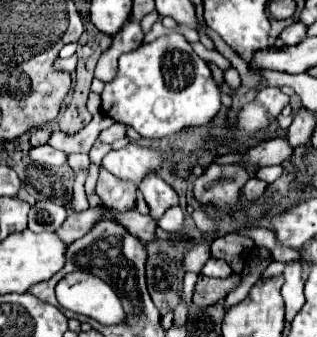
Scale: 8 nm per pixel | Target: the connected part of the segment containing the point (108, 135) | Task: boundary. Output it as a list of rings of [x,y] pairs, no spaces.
[[[114,123],[112,127],[104,129],[104,131],[98,135],[98,141],[102,141],[102,143],[112,143],[112,141],[116,141],[116,139],[120,139],[120,137],[124,137],[124,127],[122,127],[120,123]]]

